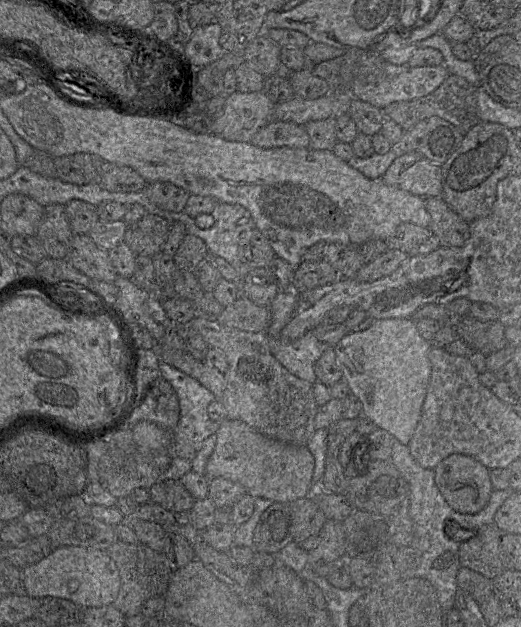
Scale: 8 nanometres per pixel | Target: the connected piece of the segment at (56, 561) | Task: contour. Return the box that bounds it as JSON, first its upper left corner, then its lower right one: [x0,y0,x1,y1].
[22,546,120,609]

